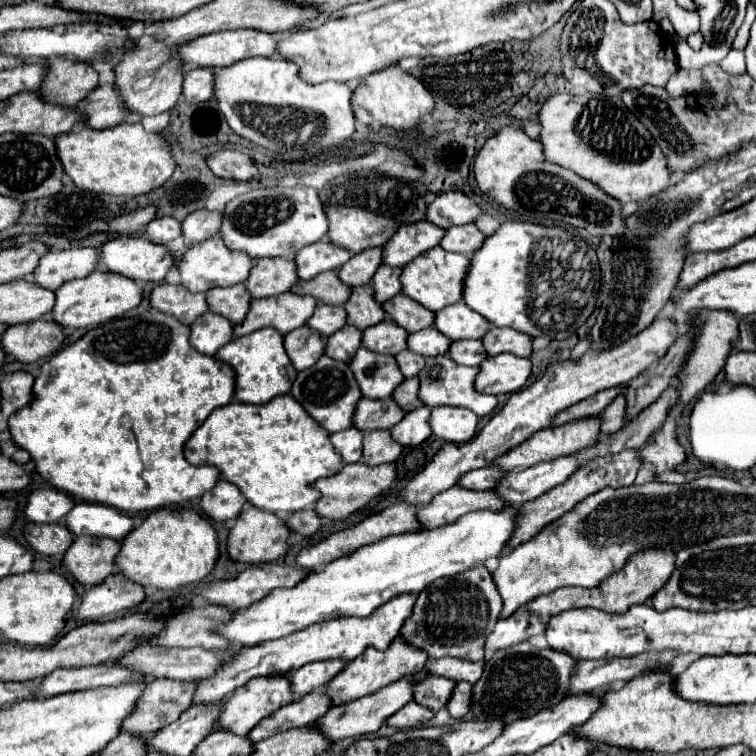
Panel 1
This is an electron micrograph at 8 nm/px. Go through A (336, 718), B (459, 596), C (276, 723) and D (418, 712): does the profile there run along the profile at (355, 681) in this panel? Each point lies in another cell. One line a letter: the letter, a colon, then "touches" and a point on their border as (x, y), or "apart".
A: touches (379, 689)
B: touches (414, 645)
C: touches (329, 698)
D: apart

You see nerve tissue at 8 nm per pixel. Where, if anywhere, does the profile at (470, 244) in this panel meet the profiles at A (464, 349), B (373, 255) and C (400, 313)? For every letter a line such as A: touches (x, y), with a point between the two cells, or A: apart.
A: apart
B: apart
C: apart

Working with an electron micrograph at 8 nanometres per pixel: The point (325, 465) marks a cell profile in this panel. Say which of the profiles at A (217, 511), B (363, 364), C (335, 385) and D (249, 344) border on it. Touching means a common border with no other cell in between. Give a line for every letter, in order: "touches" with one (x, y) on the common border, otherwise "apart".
A: touches (237, 488)
B: apart
C: touches (308, 414)
D: touches (261, 403)

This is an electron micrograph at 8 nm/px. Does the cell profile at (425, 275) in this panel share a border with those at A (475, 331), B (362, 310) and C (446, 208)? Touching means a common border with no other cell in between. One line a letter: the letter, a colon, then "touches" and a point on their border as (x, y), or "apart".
A: touches (448, 306)
B: apart
C: apart

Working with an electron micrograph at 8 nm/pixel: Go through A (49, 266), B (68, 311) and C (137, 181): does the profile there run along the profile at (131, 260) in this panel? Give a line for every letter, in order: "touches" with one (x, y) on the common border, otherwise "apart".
A: touches (98, 258)
B: touches (119, 274)
C: apart

